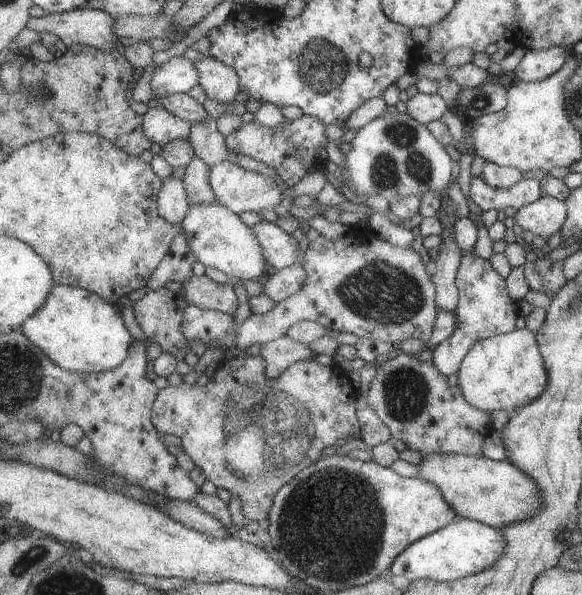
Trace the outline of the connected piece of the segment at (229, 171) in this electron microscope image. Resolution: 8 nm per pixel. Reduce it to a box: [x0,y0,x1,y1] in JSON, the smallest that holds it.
[210,160,281,214]

